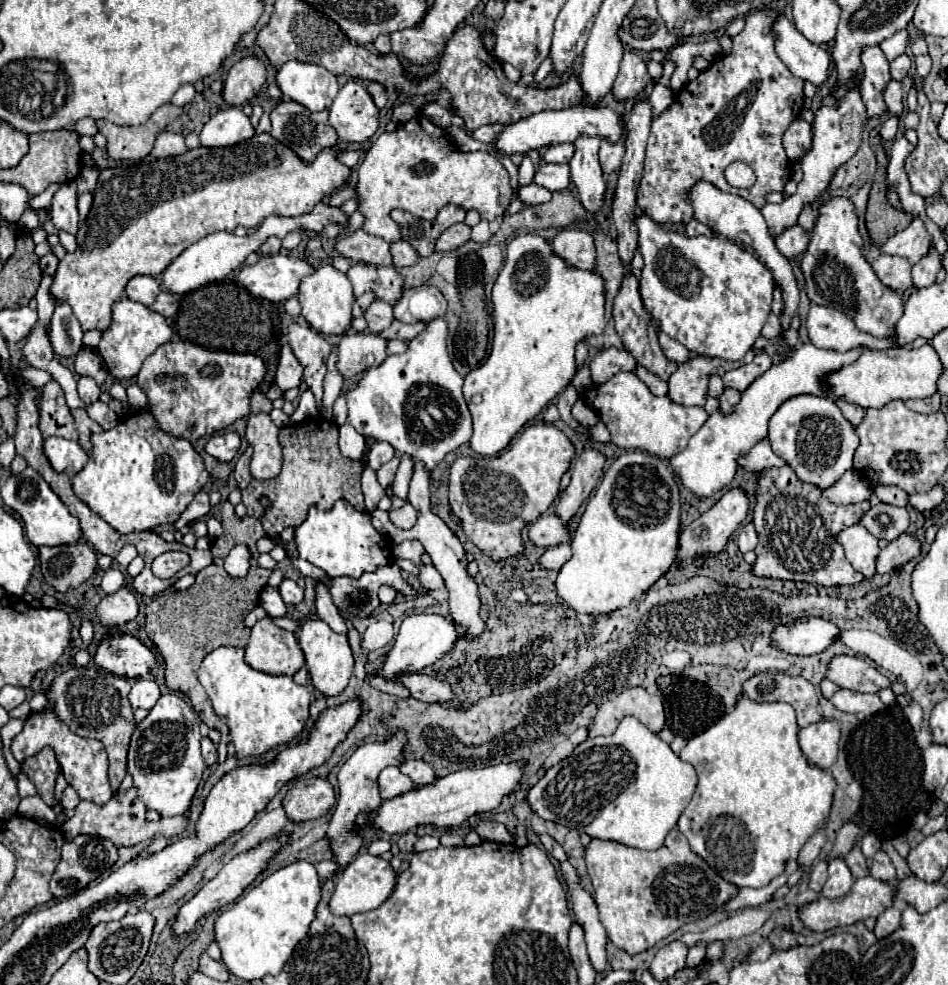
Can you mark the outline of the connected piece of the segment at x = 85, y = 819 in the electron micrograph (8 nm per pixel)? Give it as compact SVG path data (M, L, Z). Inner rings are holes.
M129 789L121 797L113 797L107 805L99 807L91 801L81 801L75 807L75 815L67 819L61 827L65 839L75 839L77 835L97 835L103 839L109 839L115 847L131 847L141 841L151 839L153 835L163 835L163 837L175 837L181 835L187 829L187 819L183 815L179 817L167 817L167 821L145 821L145 805L137 799L135 789Z

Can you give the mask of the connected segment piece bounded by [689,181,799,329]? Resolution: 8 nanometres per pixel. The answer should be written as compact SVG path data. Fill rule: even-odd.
M701 181L697 183L691 191L689 191L689 197L691 197L691 205L693 205L693 217L705 225L709 225L717 235L729 239L729 241L741 241L743 245L747 247L753 247L753 251L765 261L765 265L771 269L777 285L781 287L783 291L783 301L785 301L785 311L781 315L781 323L783 327L787 329L795 311L797 311L797 303L799 303L799 287L797 287L797 281L793 277L793 271L791 271L791 265L789 261L777 251L775 247L775 241L771 239L769 235L769 229L767 229L767 223L761 215L761 211L749 203L747 199L739 197L739 195L731 195L731 193L723 193L719 191L717 187L713 187L711 183L707 181Z

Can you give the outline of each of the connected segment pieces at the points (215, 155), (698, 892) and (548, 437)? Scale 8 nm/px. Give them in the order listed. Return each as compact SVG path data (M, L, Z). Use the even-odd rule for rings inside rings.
M259 133L231 147L199 147L173 159L139 163L135 167L103 169L99 171L97 187L93 191L89 223L85 221L79 227L75 253L65 253L65 257L59 261L51 293L57 297L57 301L69 301L83 331L105 331L111 325L111 305L123 297L125 285L131 277L161 275L181 251L209 233L233 231L237 225L245 229L257 229L267 215L299 217L311 211L325 195L341 189L349 181L351 169L337 159L339 155L341 149L335 145L323 149L309 165L269 133Z
M673 829L663 847L655 851L633 849L617 841L591 839L585 849L585 861L607 937L629 955L647 951L685 923L711 915L717 911L717 899L719 907L723 907L737 895L733 883L727 883L705 859L691 851L687 837L679 829Z
M529 425L495 457L457 457L449 473L449 505L463 521L465 535L493 561L523 553L521 531L541 517L557 499L563 473L575 457L575 447L555 425Z

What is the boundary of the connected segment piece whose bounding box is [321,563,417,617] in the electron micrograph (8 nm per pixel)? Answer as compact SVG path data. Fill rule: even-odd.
M389 563L383 567L377 567L375 571L361 575L359 579L351 577L339 577L339 579L327 579L321 581L335 603L335 607L345 613L343 617L369 617L373 613L373 599L377 599L377 591L381 585L391 585L403 595L415 595L417 591L401 579L399 565Z

